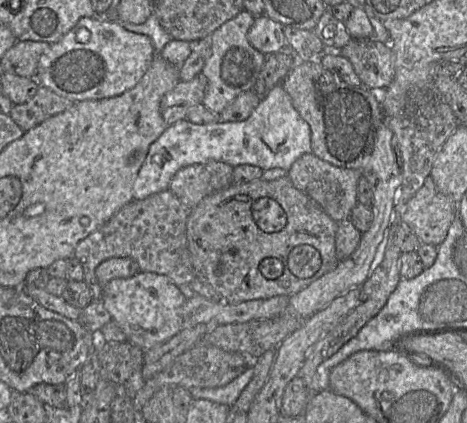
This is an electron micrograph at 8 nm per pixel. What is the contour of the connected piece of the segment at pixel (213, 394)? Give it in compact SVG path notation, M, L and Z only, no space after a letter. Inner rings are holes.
M250 366L240 376L225 386L218 388L192 388L190 392L194 400L205 399L233 407L252 377L253 368Z

